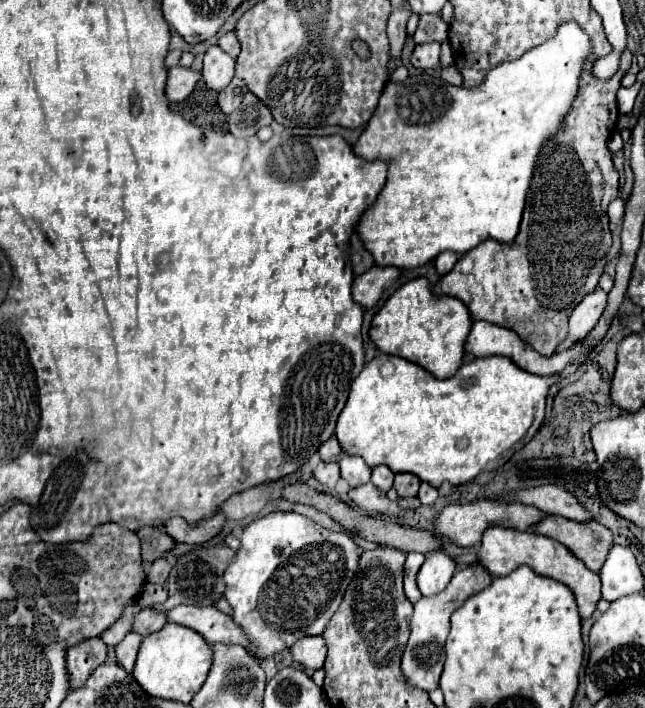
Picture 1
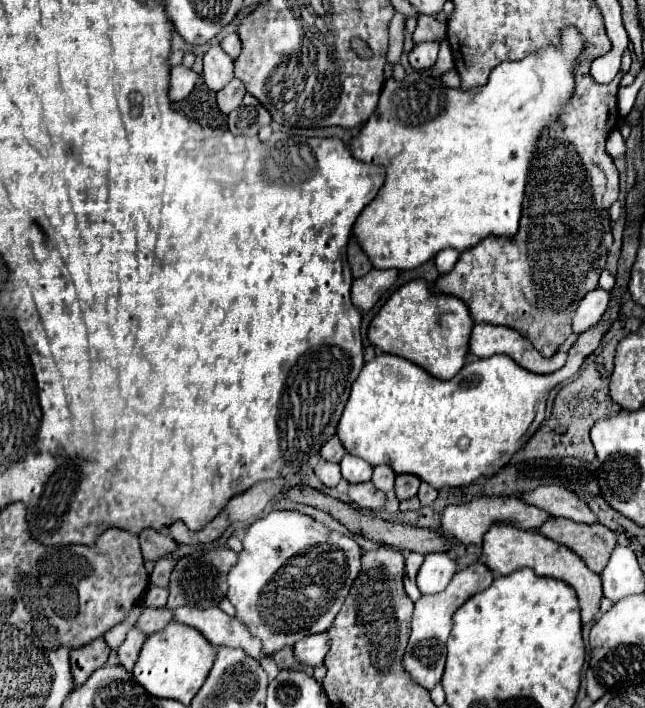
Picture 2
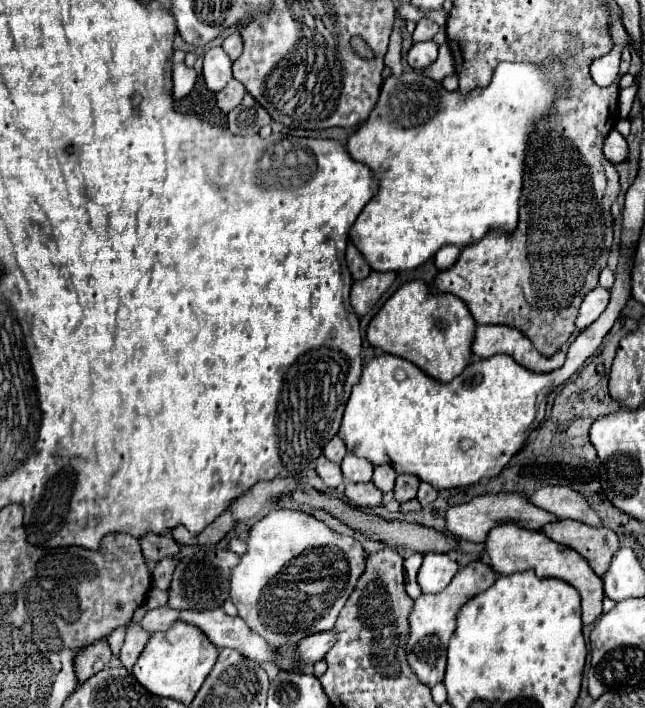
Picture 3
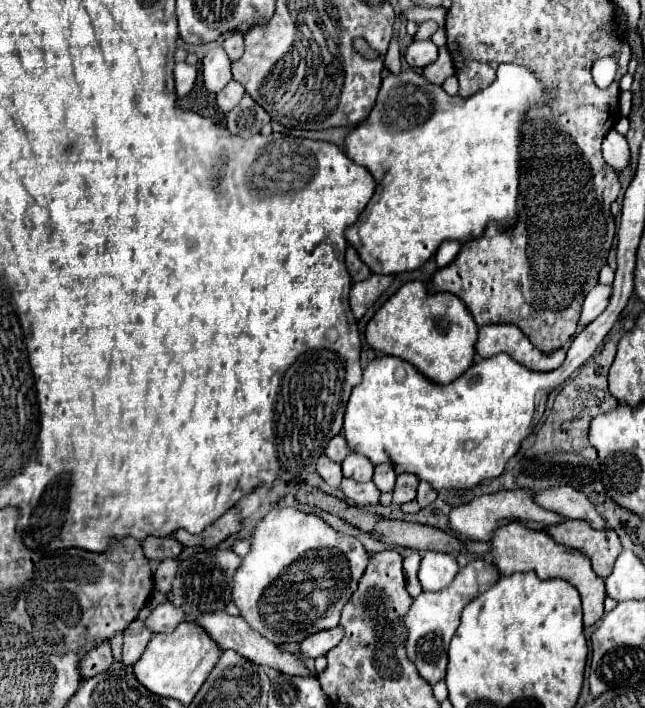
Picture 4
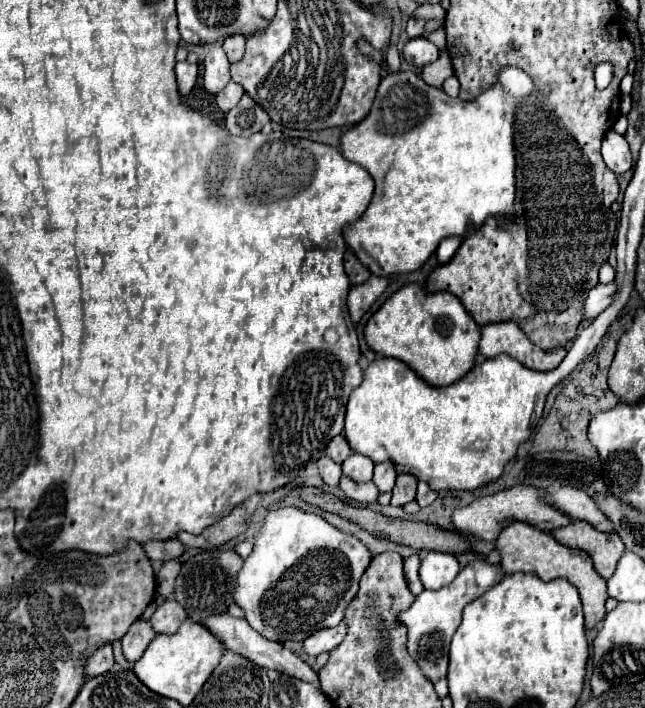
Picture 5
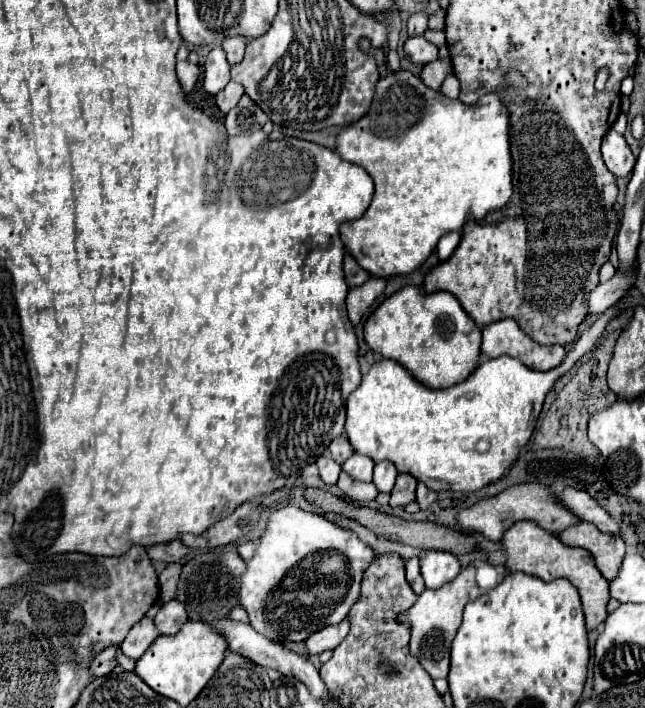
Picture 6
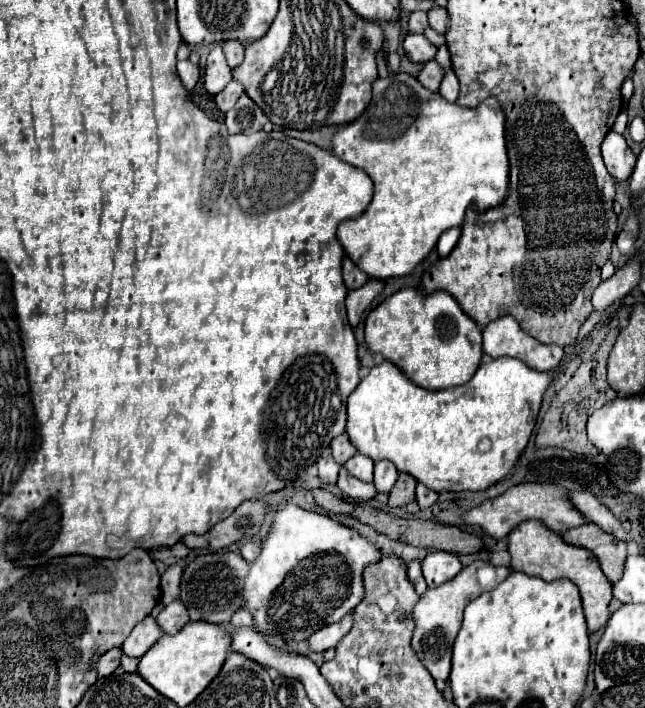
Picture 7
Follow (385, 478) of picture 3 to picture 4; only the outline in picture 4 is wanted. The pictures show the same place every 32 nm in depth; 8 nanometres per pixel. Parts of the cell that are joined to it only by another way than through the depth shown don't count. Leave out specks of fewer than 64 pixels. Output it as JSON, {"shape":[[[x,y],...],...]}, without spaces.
{"shape":[[[386,462],[386,464],[374,466],[374,478],[372,478],[372,482],[378,486],[380,492],[392,492],[394,482],[396,482],[396,472],[394,472],[392,464]]]}

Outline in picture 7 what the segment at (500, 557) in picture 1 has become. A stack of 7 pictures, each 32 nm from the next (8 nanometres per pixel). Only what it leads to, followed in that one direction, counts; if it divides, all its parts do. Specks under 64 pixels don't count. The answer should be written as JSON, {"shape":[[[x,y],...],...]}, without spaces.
{"shape":[[[528,520],[528,522],[520,524],[508,536],[508,540],[510,540],[508,550],[512,556],[512,570],[520,570],[528,576],[538,576],[546,582],[554,580],[554,578],[572,580],[580,588],[580,594],[582,594],[588,630],[596,632],[608,624],[608,618],[610,618],[608,604],[612,600],[612,584],[604,576],[600,562],[596,560],[596,556],[590,550],[564,542],[564,538],[560,534],[552,532],[550,528],[544,528],[544,524],[540,524],[540,520]]]}

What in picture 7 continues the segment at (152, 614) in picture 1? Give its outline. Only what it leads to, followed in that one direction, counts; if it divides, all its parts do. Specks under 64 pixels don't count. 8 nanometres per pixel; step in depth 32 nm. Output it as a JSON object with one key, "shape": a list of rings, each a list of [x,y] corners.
{"shape":[[[180,600],[170,602],[158,614],[158,624],[160,624],[160,628],[164,628],[164,634],[176,634],[176,632],[180,632],[188,622],[190,622],[188,610],[184,608],[184,604],[180,604]]]}

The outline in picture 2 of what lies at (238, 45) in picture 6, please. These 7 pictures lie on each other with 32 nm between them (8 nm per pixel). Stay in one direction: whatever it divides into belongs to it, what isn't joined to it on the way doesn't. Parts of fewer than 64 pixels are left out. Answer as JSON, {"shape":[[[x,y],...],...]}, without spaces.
{"shape":[[[228,34],[224,40],[222,40],[222,50],[232,56],[232,58],[238,58],[240,56],[240,50],[242,50],[242,44],[240,44],[240,38],[238,34]]]}

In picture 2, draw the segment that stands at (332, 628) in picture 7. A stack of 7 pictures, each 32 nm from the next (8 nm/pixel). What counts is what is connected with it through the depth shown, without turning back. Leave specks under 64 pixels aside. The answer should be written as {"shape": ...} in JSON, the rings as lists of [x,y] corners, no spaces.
{"shape":[[[322,632],[322,634],[312,634],[312,636],[306,636],[302,638],[296,646],[294,646],[294,654],[300,662],[308,664],[308,666],[318,666],[324,662],[324,656],[328,652],[328,634]]]}

